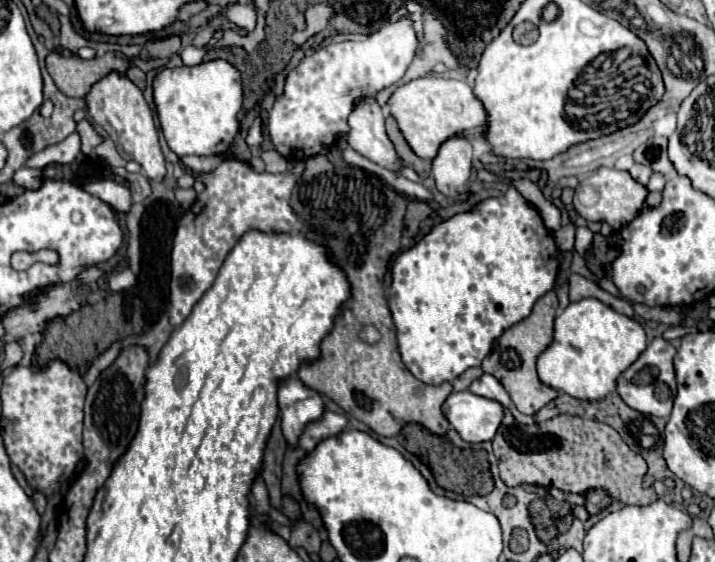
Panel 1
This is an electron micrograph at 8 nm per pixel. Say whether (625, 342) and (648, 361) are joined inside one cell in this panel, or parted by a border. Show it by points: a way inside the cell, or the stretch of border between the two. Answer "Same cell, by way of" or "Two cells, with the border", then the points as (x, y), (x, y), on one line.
Two cells, with the border (616, 391), (617, 378), (637, 360), (641, 352), (648, 346), (650, 340)

